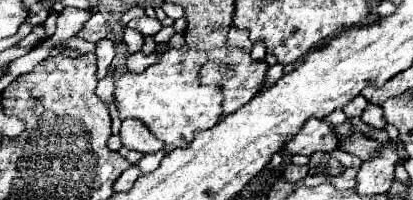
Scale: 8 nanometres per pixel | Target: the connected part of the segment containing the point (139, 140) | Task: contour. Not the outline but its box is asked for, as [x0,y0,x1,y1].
[119,119,165,155]

